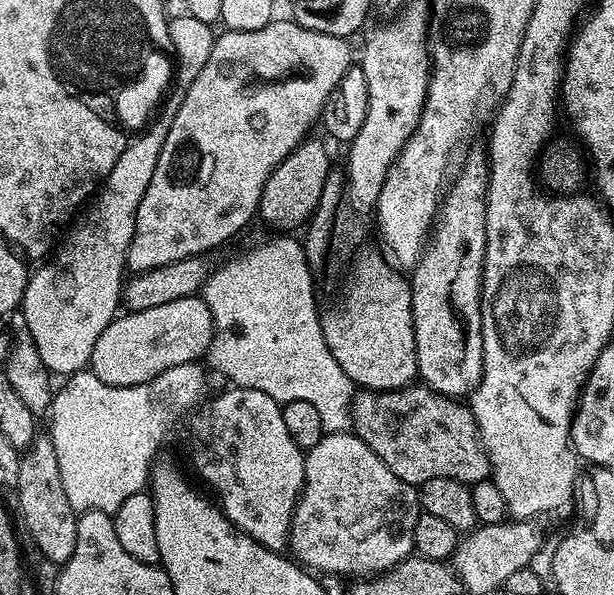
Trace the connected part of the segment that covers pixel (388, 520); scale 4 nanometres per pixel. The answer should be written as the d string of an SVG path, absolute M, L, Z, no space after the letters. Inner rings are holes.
M349 431L323 435L316 446L308 449L305 457L306 484L294 509L294 526L288 545L289 551L295 552L293 555L299 565L318 574L331 572L334 576L365 578L394 568L414 552L414 531L420 515L418 488L396 478L359 436Z

